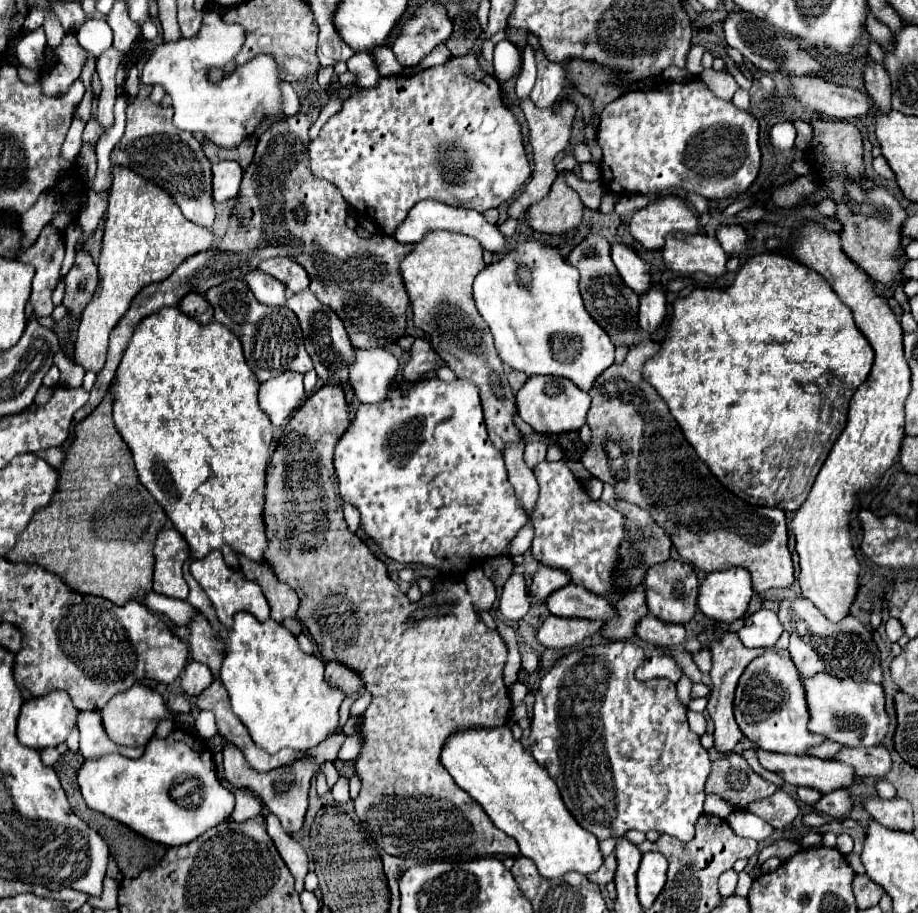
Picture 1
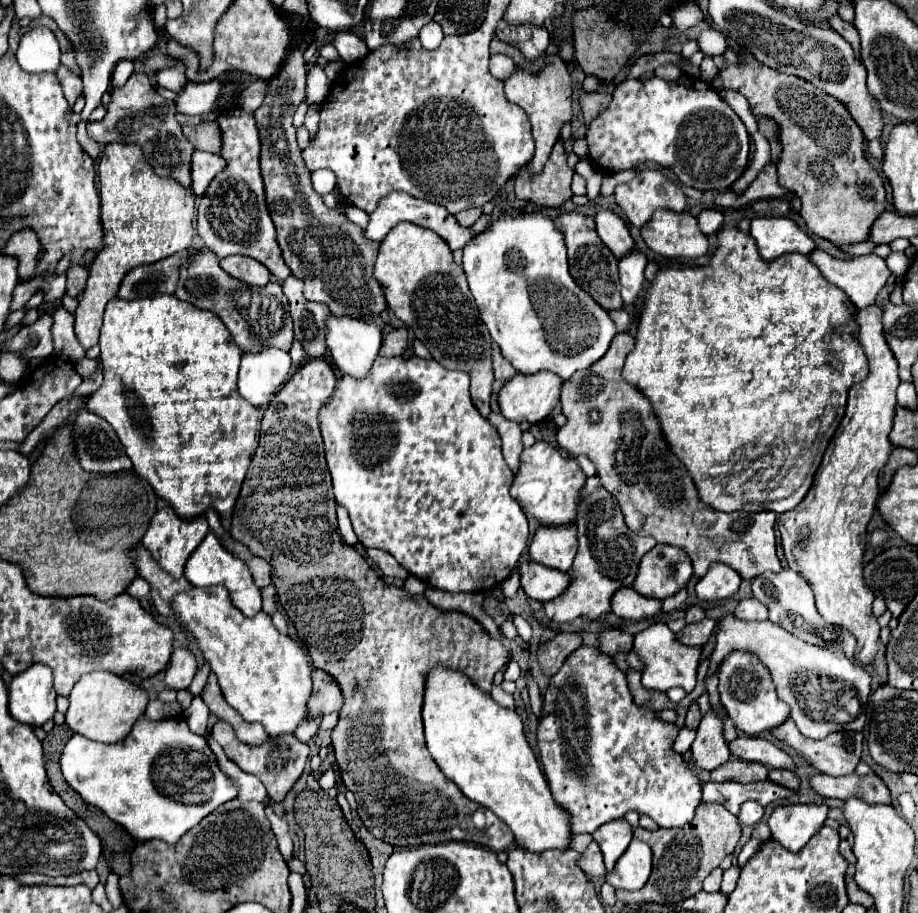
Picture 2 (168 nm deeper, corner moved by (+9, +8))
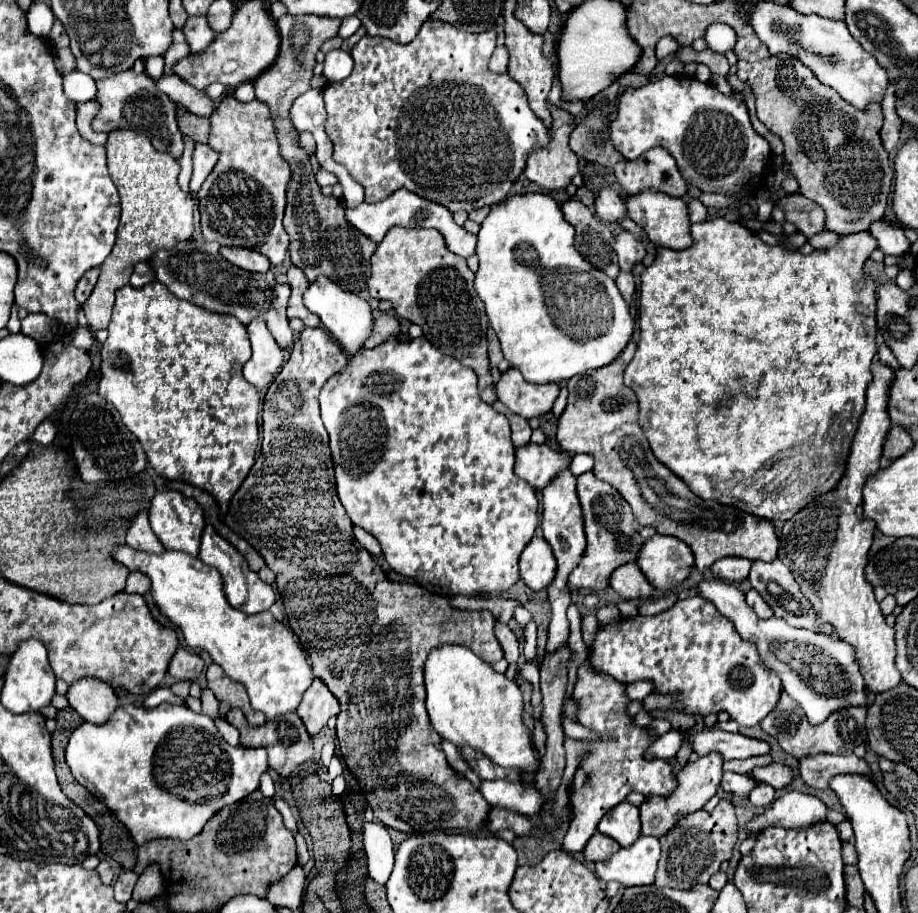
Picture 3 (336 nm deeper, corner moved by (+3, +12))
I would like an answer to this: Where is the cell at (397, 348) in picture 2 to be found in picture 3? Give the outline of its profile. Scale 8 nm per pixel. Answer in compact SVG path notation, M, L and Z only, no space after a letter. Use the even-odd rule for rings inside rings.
M385 313L383 315L377 315L375 321L373 321L373 331L365 339L365 349L373 349L373 347L381 345L383 341L397 337L399 331L401 331L401 327L399 327L399 321L395 317L385 315Z

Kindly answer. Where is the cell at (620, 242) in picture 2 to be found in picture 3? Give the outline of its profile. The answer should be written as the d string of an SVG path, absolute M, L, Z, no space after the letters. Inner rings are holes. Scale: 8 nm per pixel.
M603 187L597 195L595 195L595 213L599 219L607 221L607 223L615 223L617 219L625 217L625 201L623 197L619 197L619 193L611 187Z

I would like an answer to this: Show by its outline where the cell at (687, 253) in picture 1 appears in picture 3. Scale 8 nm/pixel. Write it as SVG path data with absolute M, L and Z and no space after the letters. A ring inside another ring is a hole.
M645 189L639 191L637 195L629 195L625 199L627 203L627 217L631 221L635 221L653 243L661 243L665 247L671 249L685 249L691 243L691 235L689 235L689 217L687 217L687 205L683 199L675 199L669 195L663 195L661 191L653 191L653 189Z

